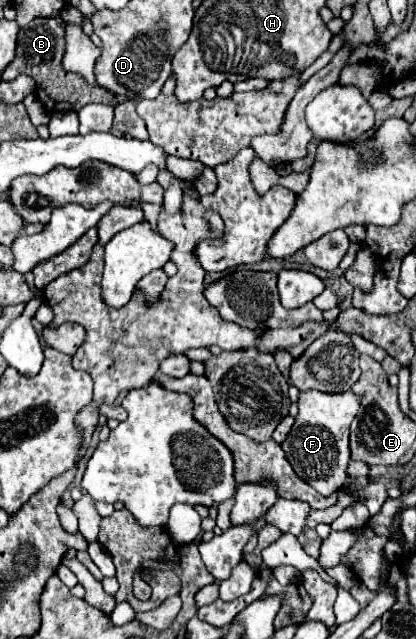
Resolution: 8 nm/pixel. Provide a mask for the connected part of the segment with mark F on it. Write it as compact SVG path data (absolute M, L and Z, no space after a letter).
M312 390L312 392L302 392L298 398L300 412L282 448L294 472L304 482L312 484L312 488L316 488L324 496L330 496L336 490L340 490L348 476L346 474L346 466L350 460L350 438L348 438L350 430L348 428L354 416L358 414L360 402L362 398L356 396L352 390L340 392L340 394Z

